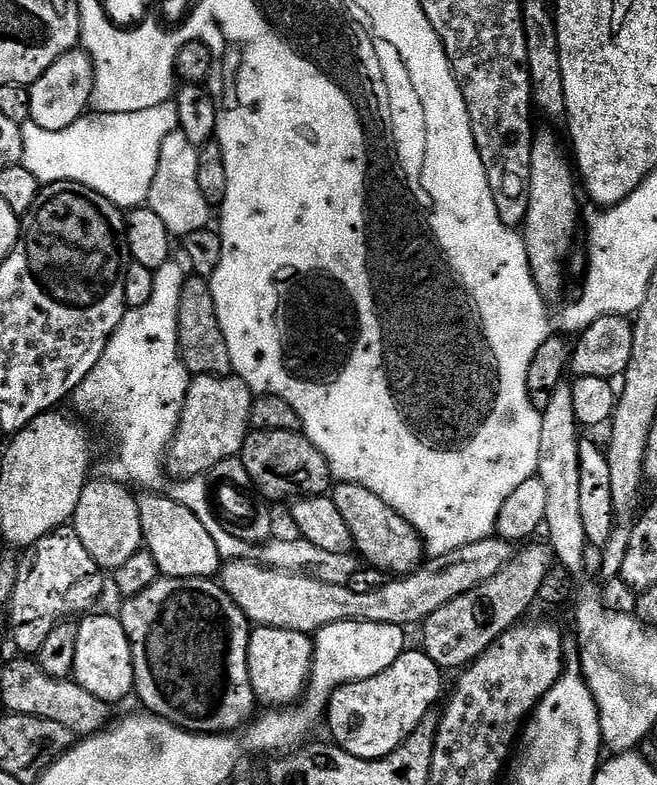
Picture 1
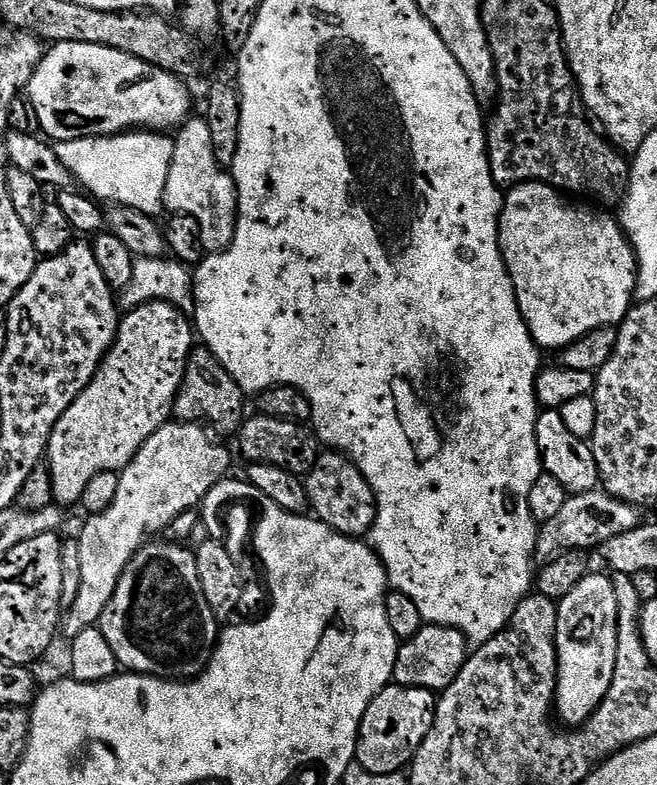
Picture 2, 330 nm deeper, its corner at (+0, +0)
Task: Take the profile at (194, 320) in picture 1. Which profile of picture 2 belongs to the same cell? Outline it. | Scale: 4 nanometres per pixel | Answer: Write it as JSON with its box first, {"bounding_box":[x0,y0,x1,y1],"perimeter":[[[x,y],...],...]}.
{"bounding_box":[175,346,246,434],"perimeter":[[[203,346],[193,347],[176,395],[175,419],[186,424],[207,426],[213,433],[236,434],[239,433],[240,425],[246,416],[244,400],[246,393],[236,385],[234,378],[225,370],[222,362],[218,362],[215,354]]]}

